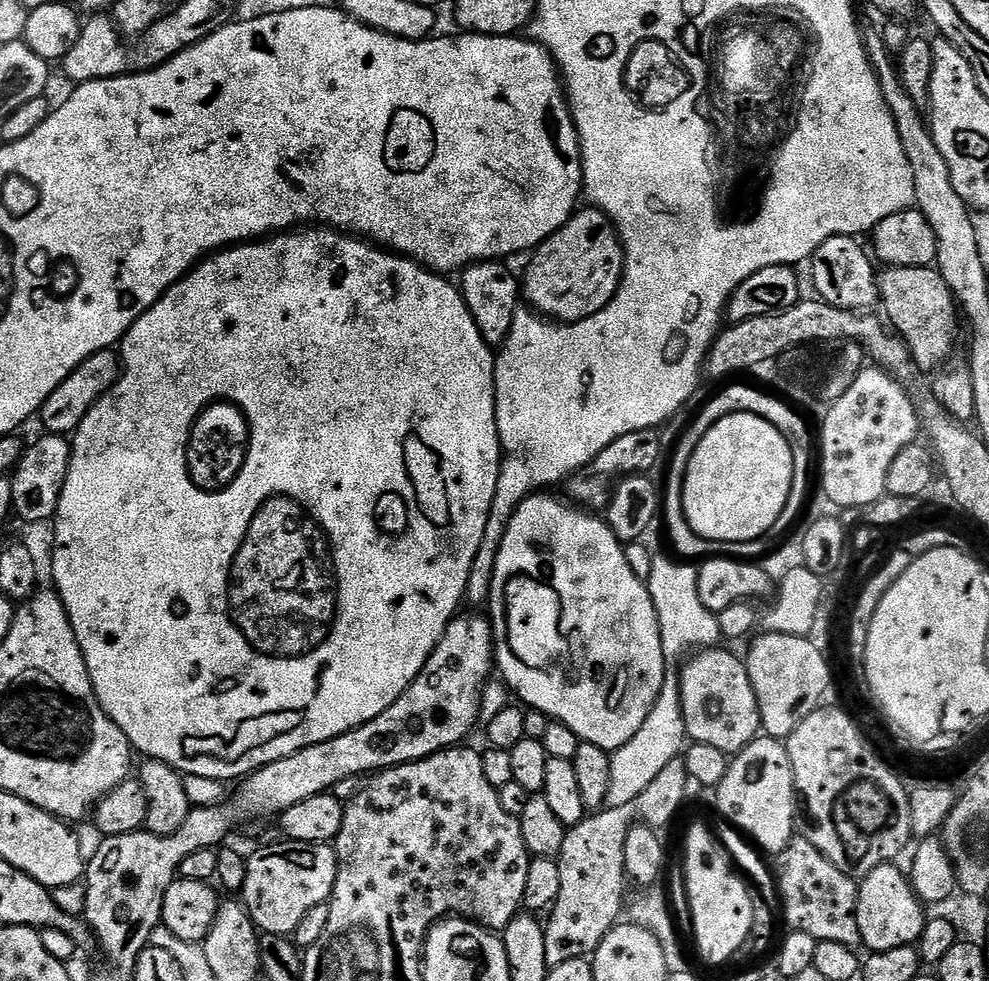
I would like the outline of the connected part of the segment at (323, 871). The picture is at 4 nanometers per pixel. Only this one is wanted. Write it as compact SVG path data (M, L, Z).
M285 839L284 844L268 844L247 857L242 903L261 933L288 936L295 933L306 910L325 903L336 885L336 849L331 843L307 844Z

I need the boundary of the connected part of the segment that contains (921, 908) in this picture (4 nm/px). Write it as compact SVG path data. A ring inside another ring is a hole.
M895 863L878 866L869 876L863 877L858 884L860 890L858 902L856 903L858 930L860 931L863 947L868 947L867 951L869 953L894 950L898 946L906 946L907 944L915 945L924 929L926 919L925 905L916 897L916 892L912 889L911 879L905 873L903 876L896 867Z

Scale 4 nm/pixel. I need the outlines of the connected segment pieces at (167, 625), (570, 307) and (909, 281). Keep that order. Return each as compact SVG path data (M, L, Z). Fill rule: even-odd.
M308 226L303 230L292 230L287 234L272 234L255 242L245 242L229 246L200 261L188 275L174 284L149 312L144 312L130 326L124 339L118 345L118 355L122 361L120 379L116 385L88 411L86 418L76 428L71 437L72 462L68 478L58 502L58 510L54 517L56 533L52 536L52 580L55 591L60 593L60 601L64 603L66 614L70 618L70 626L78 638L78 646L84 655L86 670L92 679L96 701L102 710L126 734L129 744L141 757L150 760L161 760L184 776L197 775L199 778L219 780L221 782L239 781L257 772L270 762L278 762L278 758L286 758L298 750L306 750L306 746L314 746L318 742L326 742L330 738L338 738L350 730L362 727L366 722L378 718L382 710L386 710L404 693L418 678L422 666L430 658L430 654L444 637L449 624L461 611L460 604L464 600L464 591L470 578L470 566L474 566L474 558L482 546L482 538L486 534L486 522L490 518L490 506L494 502L494 494L498 490L498 478L502 463L502 449L498 422L496 421L496 357L493 345L488 344L478 330L474 318L464 301L464 294L455 283L451 284L447 275L432 272L423 264L418 264L407 256L389 252L355 234L337 230L327 226ZM210 398L230 398L241 401L250 413L250 423L255 427L254 438L248 444L248 457L239 465L242 478L230 488L205 492L197 481L186 474L186 448L190 418L194 416L193 406L205 404ZM288 498L297 500L308 512L291 512L288 509Z
M596 206L586 209L585 212L577 211L550 239L535 249L532 258L524 276L522 272L523 299L533 312L561 324L576 324L579 320L601 312L614 298L624 276L624 245L620 243L620 233L608 219L608 215Z
M885 267L883 271L878 276L879 303L882 308L884 304L883 315L887 323L894 329L895 335L904 340L904 345L912 355L913 365L917 369L920 367L924 372L930 371L931 368L943 369L956 348L958 305L953 300L952 291L946 286L942 274L935 267Z

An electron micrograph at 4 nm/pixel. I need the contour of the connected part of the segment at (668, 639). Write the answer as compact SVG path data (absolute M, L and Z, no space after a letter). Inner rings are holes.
M660 554L653 555L653 570L646 582L658 614L664 663L668 666L679 665L685 658L705 648L715 648L722 640L717 613L706 610L702 598L698 598L697 569L691 563L672 560Z

